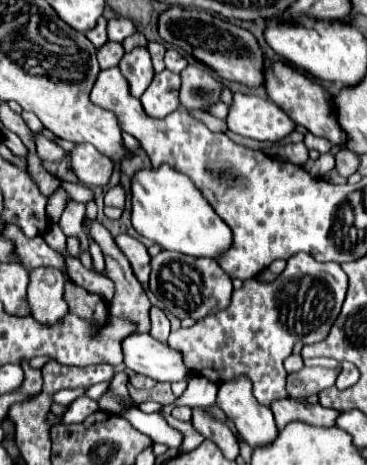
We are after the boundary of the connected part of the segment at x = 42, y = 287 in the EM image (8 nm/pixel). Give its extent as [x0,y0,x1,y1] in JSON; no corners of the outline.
[27,266,69,326]

